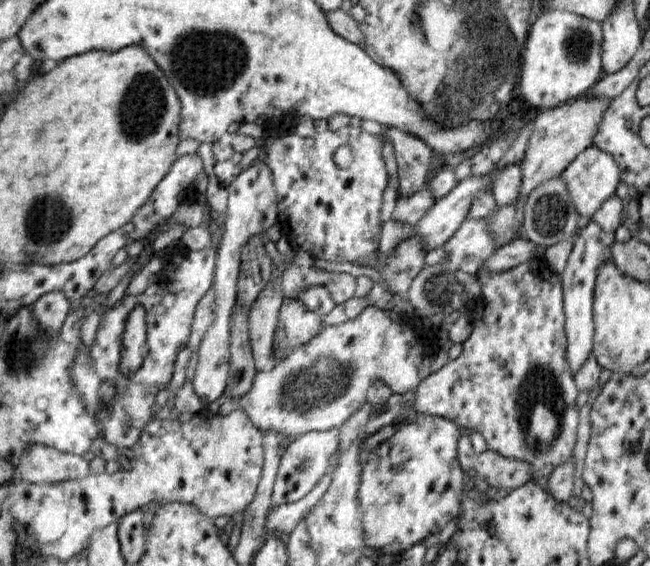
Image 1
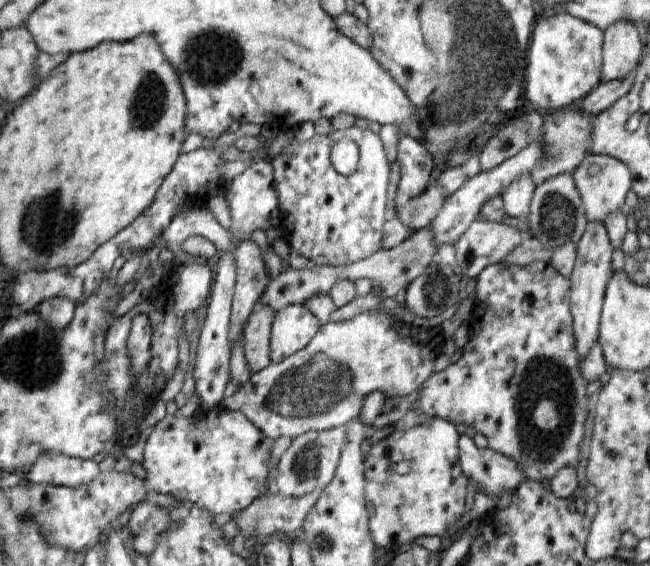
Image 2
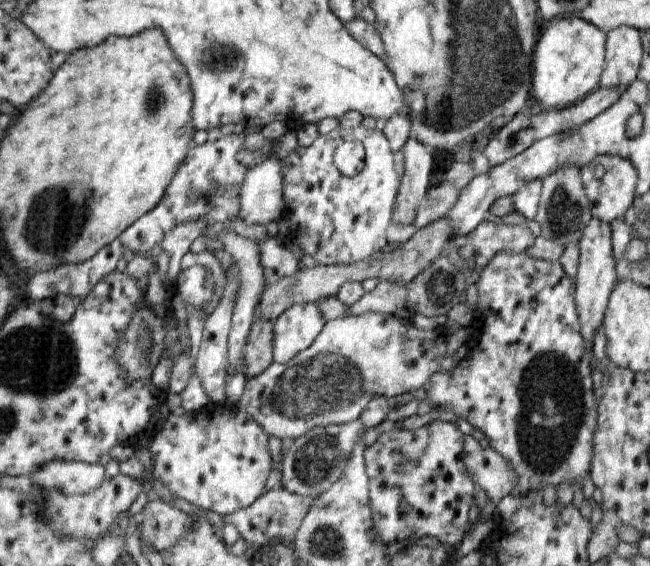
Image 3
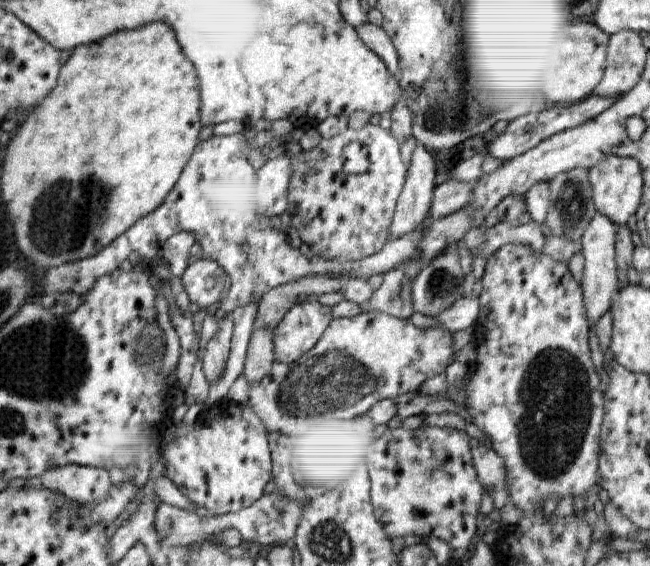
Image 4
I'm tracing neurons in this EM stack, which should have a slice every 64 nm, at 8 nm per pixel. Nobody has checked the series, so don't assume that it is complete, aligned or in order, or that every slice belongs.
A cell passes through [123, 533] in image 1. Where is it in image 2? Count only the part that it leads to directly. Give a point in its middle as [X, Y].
[148, 523]

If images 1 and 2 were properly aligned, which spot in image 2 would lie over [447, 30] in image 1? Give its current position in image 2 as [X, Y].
[444, 32]

